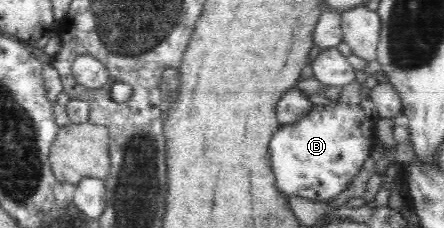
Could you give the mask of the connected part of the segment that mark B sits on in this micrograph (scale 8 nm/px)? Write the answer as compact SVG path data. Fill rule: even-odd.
M343 100L330 105L314 104L311 112L299 122L282 125L268 144L272 172L280 192L328 202L346 190L373 149L374 122L368 120L360 104Z

